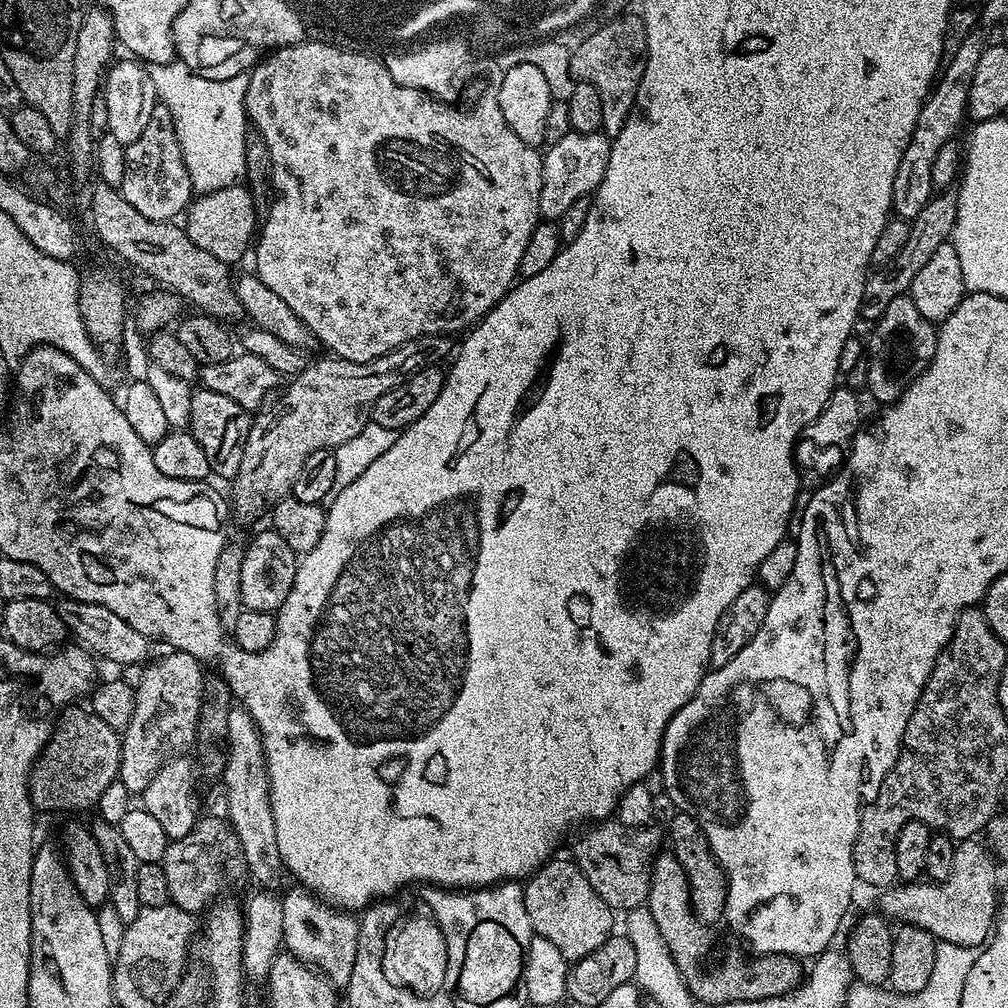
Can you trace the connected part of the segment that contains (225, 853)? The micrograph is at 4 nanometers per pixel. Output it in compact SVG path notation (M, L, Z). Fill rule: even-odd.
M207 816L197 820L186 838L168 840L163 845L159 862L166 874L170 903L193 914L203 913L219 897L216 895L223 888L238 883L246 876L244 854L235 830L221 817L220 821L216 816Z

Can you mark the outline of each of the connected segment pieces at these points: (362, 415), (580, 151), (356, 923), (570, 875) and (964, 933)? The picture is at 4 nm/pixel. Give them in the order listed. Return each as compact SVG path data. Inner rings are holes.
M447 335L419 336L408 344L396 348L393 352L382 354L370 362L350 362L339 358L316 360L309 363L291 381L288 393L284 396L284 409L276 416L276 421L260 433L254 430L248 435L248 441L242 454L242 466L238 466L236 479L231 481L232 508L240 520L256 520L260 515L267 513L273 504L277 504L283 496L291 496L294 478L298 478L298 470L306 463L306 458L314 454L314 450L335 449L342 446L349 438L354 438L372 419L372 407L382 394L394 390L409 376L421 368L439 365L439 360L447 361L453 351L452 344Z
M568 132L567 136L549 145L543 155L542 190L539 192L540 215L554 222L561 217L578 198L595 192L606 174L611 139L599 132Z
M295 886L282 896L282 934L284 948L298 957L304 964L327 976L337 989L347 989L350 974L354 974L354 958L358 958L358 942L360 941L360 920L351 911L333 908L325 904L315 892L309 892L303 886Z
M549 859L543 868L527 877L523 885L526 914L530 914L535 935L546 938L546 942L554 942L567 960L575 962L586 958L586 954L594 954L594 950L613 935L614 912L598 898L594 886L586 882L582 870L571 859L556 859Z
M979 839L956 844L954 870L950 878L939 882L900 882L883 893L884 908L893 921L916 924L945 944L976 948L989 939L996 923L998 887L997 861Z

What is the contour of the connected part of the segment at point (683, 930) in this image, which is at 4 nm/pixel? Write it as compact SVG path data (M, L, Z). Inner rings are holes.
M661 851L652 864L652 880L648 884L646 905L665 939L666 946L688 985L692 996L702 1005L726 1006L739 1000L774 998L791 992L802 980L801 961L795 956L753 955L753 960L728 960L721 968L708 968L708 955L712 952L712 940L707 936L706 925L692 909L691 890L681 857Z

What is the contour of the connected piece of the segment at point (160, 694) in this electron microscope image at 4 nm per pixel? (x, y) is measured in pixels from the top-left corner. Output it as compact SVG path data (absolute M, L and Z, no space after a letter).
M168 650L161 660L154 660L145 667L142 680L135 689L134 718L130 718L130 726L123 729L120 742L118 780L131 794L143 794L154 774L158 774L166 762L185 755L196 742L205 669L196 657L175 650Z

